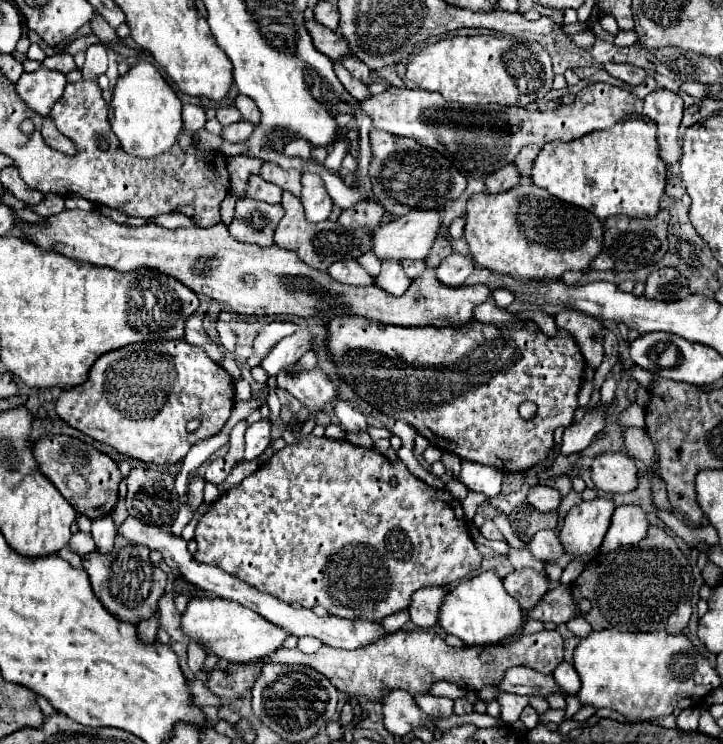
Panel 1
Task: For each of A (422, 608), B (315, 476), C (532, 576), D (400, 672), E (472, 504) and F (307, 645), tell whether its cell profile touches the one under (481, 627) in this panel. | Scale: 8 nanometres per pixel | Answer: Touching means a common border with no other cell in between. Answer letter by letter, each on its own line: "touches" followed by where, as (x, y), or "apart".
A: touches (441, 605)
B: touches (463, 579)
C: touches (513, 596)
D: touches (487, 644)
E: apart
F: apart

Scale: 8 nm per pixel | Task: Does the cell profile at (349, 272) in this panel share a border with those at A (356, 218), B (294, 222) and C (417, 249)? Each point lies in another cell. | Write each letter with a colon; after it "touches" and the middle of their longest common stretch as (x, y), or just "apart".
A: apart
B: touches (341, 260)
C: apart

